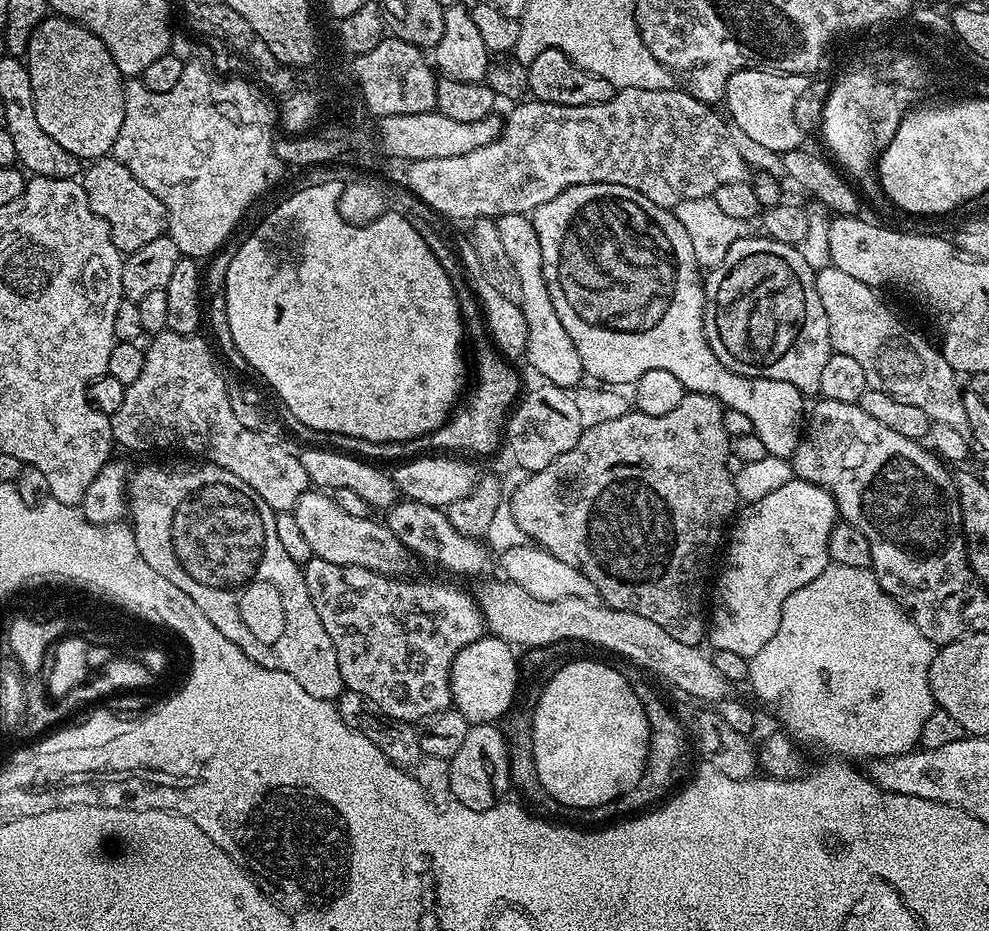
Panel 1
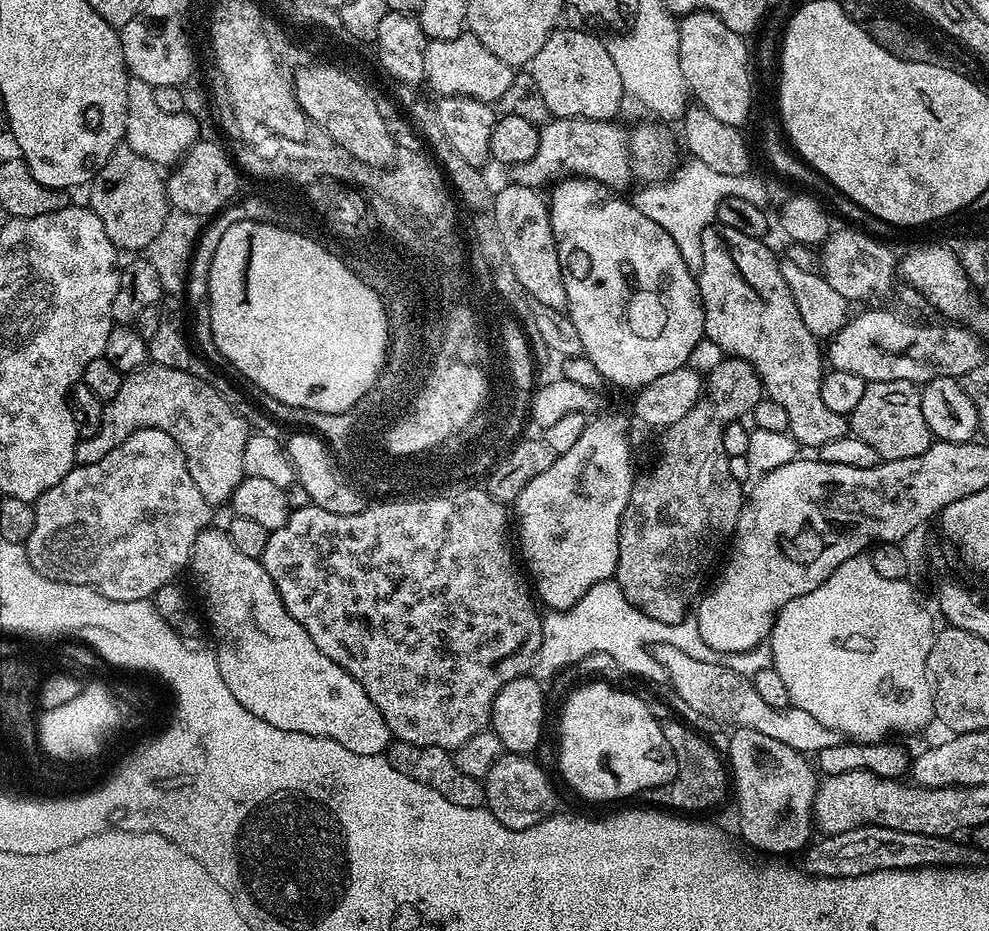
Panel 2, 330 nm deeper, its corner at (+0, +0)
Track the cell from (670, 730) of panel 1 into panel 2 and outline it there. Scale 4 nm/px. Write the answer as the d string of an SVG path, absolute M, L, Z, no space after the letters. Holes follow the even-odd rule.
M665 719L662 723L662 734L666 734L666 742L670 742L670 750L674 750L674 758L676 759L676 779L669 784L663 784L657 788L647 788L642 793L643 799L648 799L649 805L655 806L660 810L675 810L680 814L704 814L707 808L712 808L724 796L724 791L729 791L730 776L726 771L726 760L723 755L716 753L716 748L704 736L699 736L695 727L689 726L683 719L676 720Z

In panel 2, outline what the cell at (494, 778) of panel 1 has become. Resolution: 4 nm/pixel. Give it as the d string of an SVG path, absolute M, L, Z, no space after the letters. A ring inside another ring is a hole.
M505 754L490 766L484 785L484 798L489 812L510 830L526 830L557 811L556 796L548 776L528 754Z

